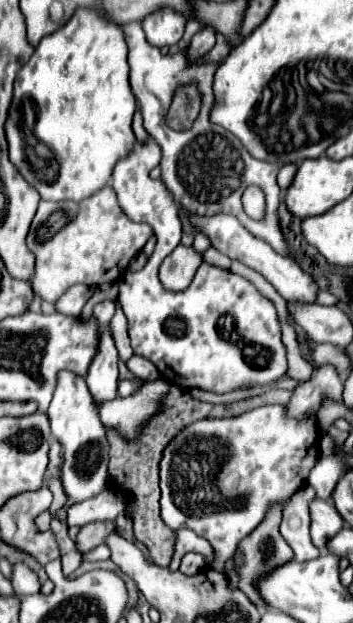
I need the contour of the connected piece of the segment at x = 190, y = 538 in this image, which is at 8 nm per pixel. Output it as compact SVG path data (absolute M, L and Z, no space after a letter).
M179 530L175 532L177 536L177 544L175 544L175 556L173 556L173 562L169 566L169 570L176 571L179 569L181 558L191 551L198 552L202 554L207 562L210 562L214 559L214 552L210 543L205 540L205 538L199 538L195 532L191 530Z

